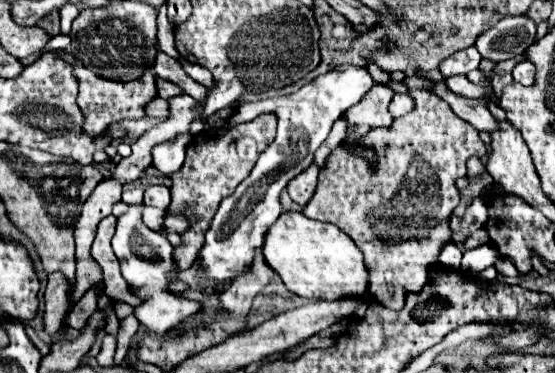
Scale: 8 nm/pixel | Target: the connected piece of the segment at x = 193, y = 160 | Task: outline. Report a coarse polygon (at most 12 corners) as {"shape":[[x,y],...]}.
{"shape":[[273,114],[193,136],[171,178],[173,248],[191,268],[221,200],[273,142]]}

